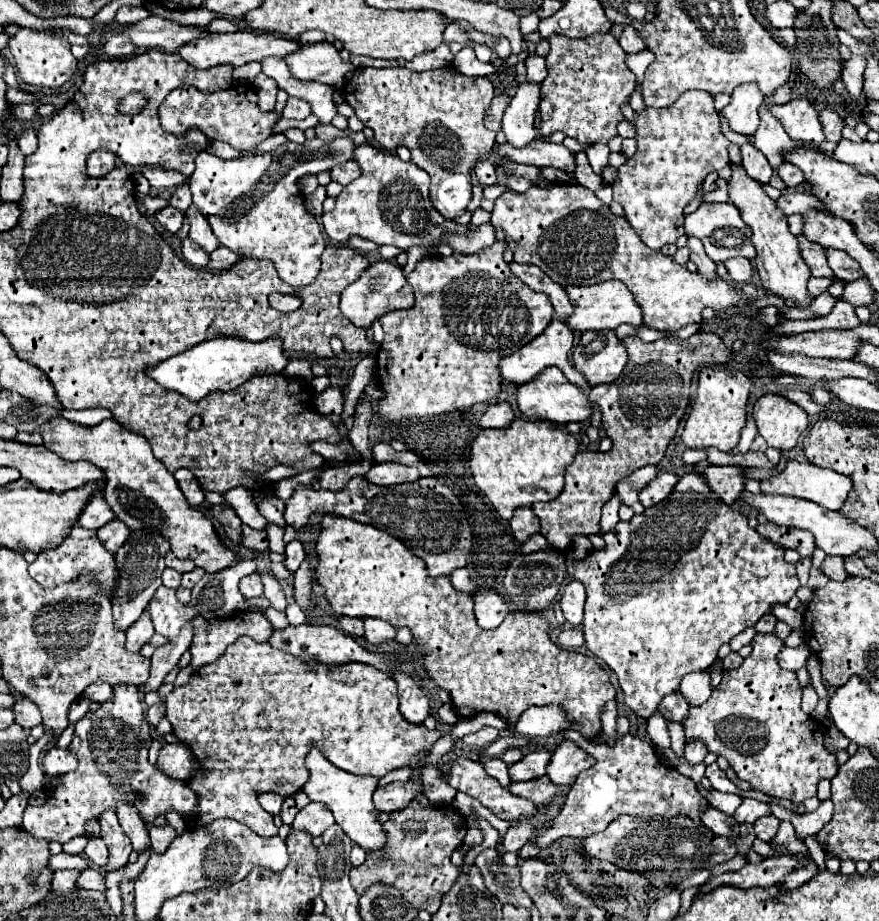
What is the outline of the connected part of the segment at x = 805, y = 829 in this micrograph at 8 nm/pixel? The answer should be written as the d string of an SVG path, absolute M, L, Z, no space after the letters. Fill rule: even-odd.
M823 800L821 806L811 814L801 814L799 820L793 820L793 826L799 832L799 838L807 838L807 836L817 834L817 830L821 830L821 826L825 822L829 822L831 814L833 814L833 802L831 800Z

